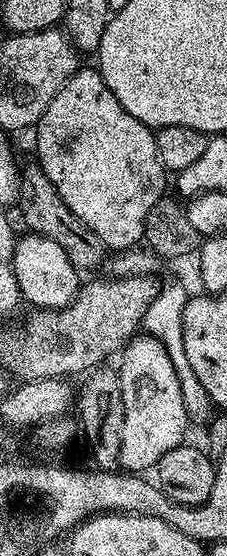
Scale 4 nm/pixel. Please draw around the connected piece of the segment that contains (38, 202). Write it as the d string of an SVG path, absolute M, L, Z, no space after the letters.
M31 163L31 166L24 168L21 173L21 206L23 205L23 221L28 226L30 232L39 234L45 239L53 239L53 243L57 243L57 247L61 247L61 251L65 251L65 255L69 255L69 263L73 263L73 267L79 270L80 274L87 275L90 269L95 269L108 256L109 250L107 246L101 243L101 239L97 239L97 235L93 235L93 231L89 231L89 227L85 227L85 223L81 223L81 219L77 219L77 215L73 215L73 211L69 211L69 207L65 207L65 199L61 199L61 195L57 195L57 187L53 187L53 183L49 183L49 179L43 169L38 164Z

